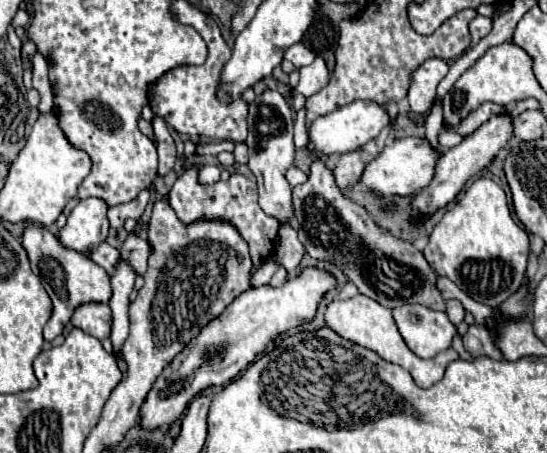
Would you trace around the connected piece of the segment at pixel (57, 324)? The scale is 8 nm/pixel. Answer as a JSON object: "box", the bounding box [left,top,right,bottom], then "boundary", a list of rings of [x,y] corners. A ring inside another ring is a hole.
{"box":[21,226,111,342],"boundary":[[[27,226],[23,228],[21,236],[23,248],[27,250],[27,256],[31,260],[31,270],[35,276],[39,276],[43,288],[47,290],[51,302],[53,302],[53,312],[49,322],[43,328],[43,336],[47,342],[51,342],[55,336],[63,332],[63,326],[69,322],[73,310],[85,302],[109,302],[111,298],[111,284],[109,284],[109,274],[91,262],[87,256],[67,250],[55,234],[51,234],[45,226]]]}

